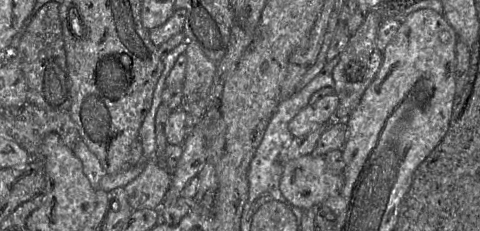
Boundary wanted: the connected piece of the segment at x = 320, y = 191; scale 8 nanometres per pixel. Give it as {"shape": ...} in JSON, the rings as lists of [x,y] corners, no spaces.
{"shape":[[[312,153],[283,165],[280,190],[287,201],[302,210],[340,195],[343,185],[342,173],[331,172],[321,155]]]}

